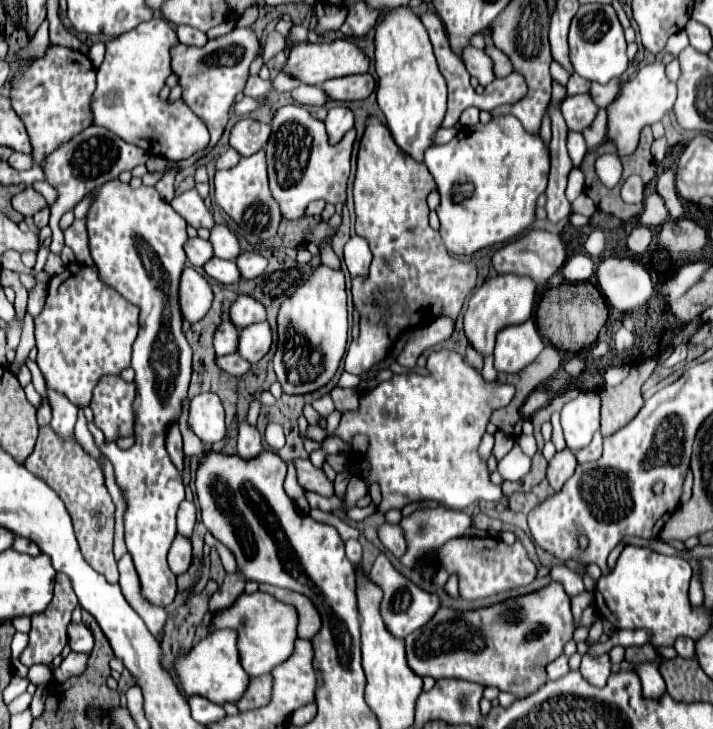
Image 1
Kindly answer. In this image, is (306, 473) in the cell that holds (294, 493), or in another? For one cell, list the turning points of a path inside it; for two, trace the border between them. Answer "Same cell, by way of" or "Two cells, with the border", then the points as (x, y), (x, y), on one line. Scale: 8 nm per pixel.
Two cells, with the border (291, 461), (291, 463), (295, 465), (295, 469), (297, 469), (297, 481), (299, 482), (299, 485), (302, 485), (303, 489), (306, 489), (306, 491)

